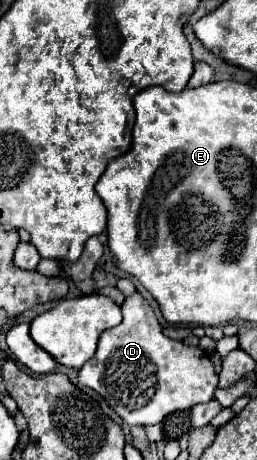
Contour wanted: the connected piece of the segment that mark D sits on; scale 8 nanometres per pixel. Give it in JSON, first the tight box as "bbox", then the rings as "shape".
{"bbox":[79,292,217,426],"shape":[[[139,292],[123,300],[121,312],[121,324],[101,334],[95,356],[79,370],[83,386],[101,394],[123,422],[131,426],[159,424],[175,410],[189,410],[213,398],[217,374],[213,362],[199,346],[185,346],[167,338],[149,302]]]}

